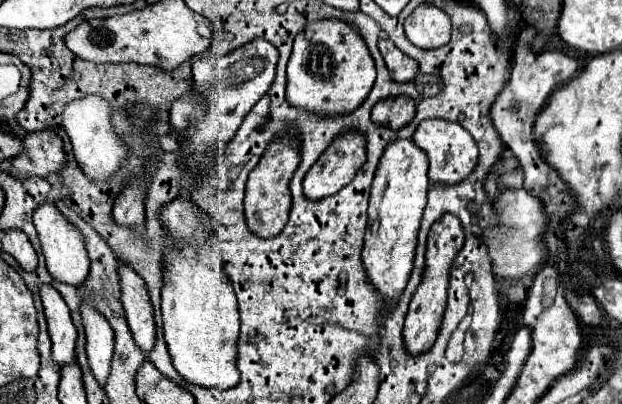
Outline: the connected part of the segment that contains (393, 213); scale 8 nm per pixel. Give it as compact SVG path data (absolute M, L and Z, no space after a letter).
M398 139L384 149L380 159L372 191L370 191L370 225L366 231L366 243L362 251L364 269L368 279L388 299L398 299L412 271L416 237L420 229L422 211L428 195L428 159L414 145L414 141Z

